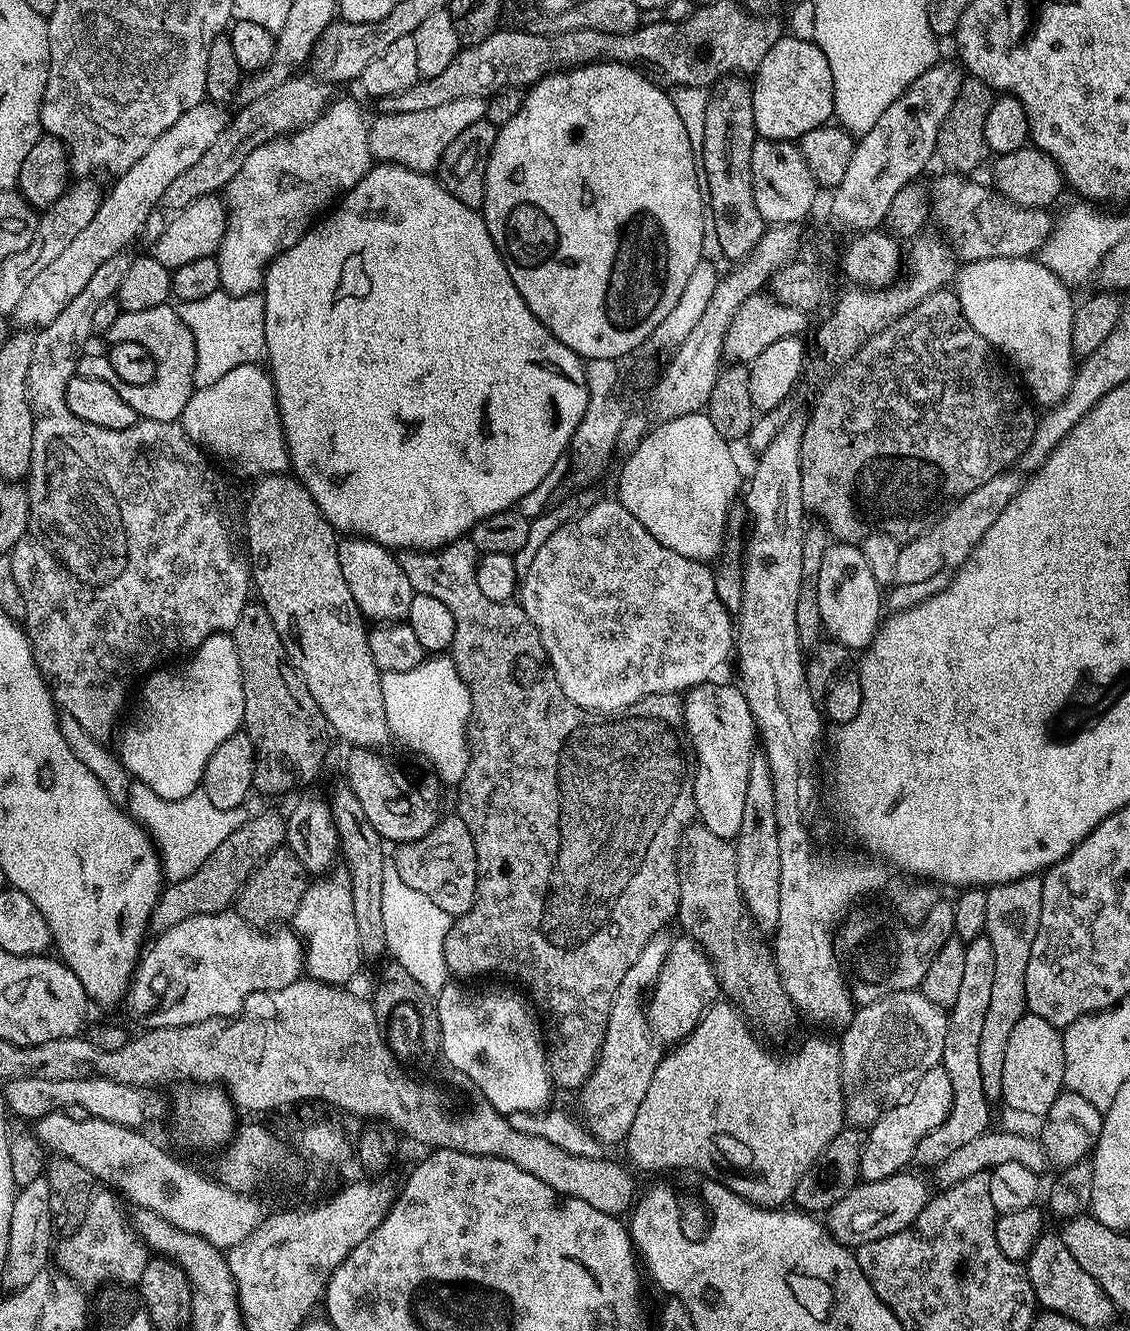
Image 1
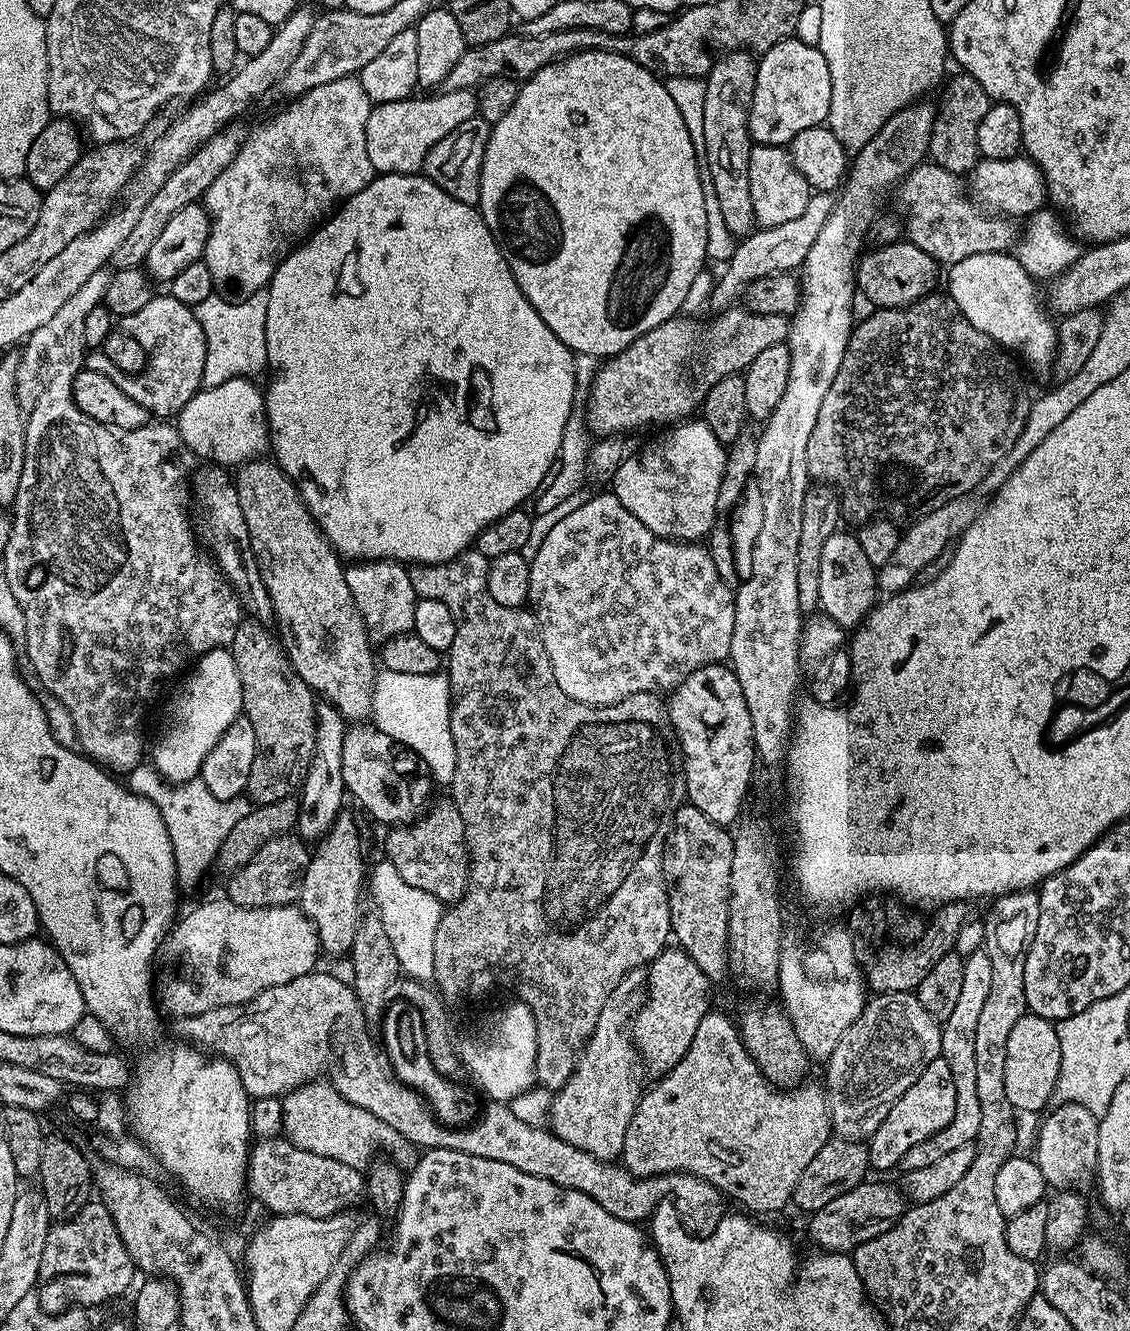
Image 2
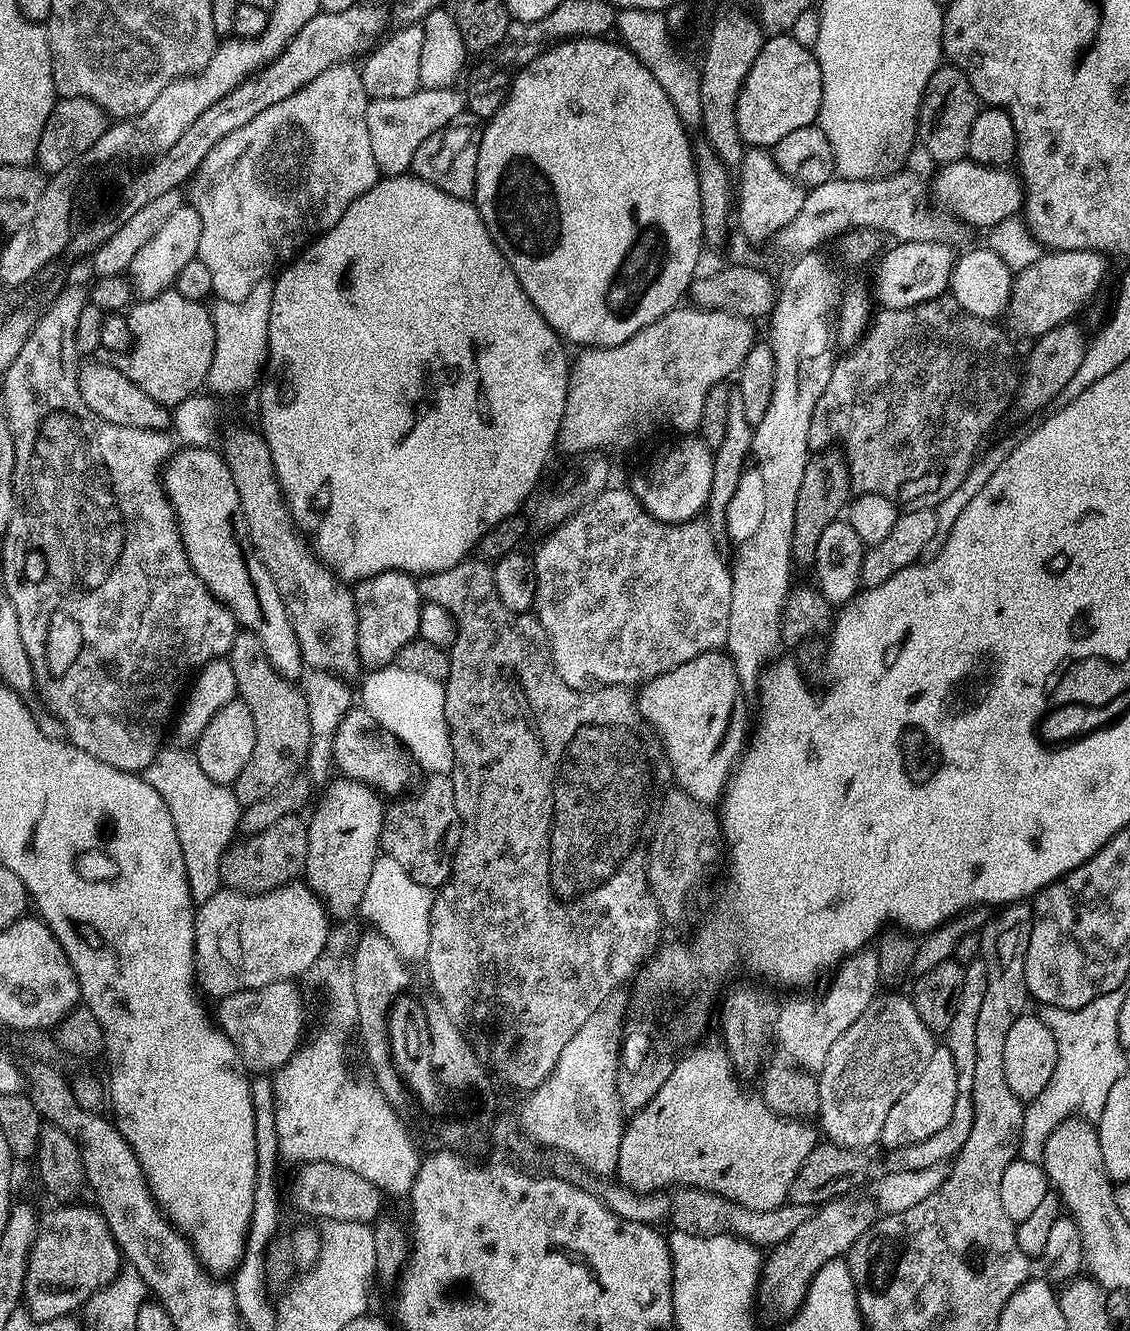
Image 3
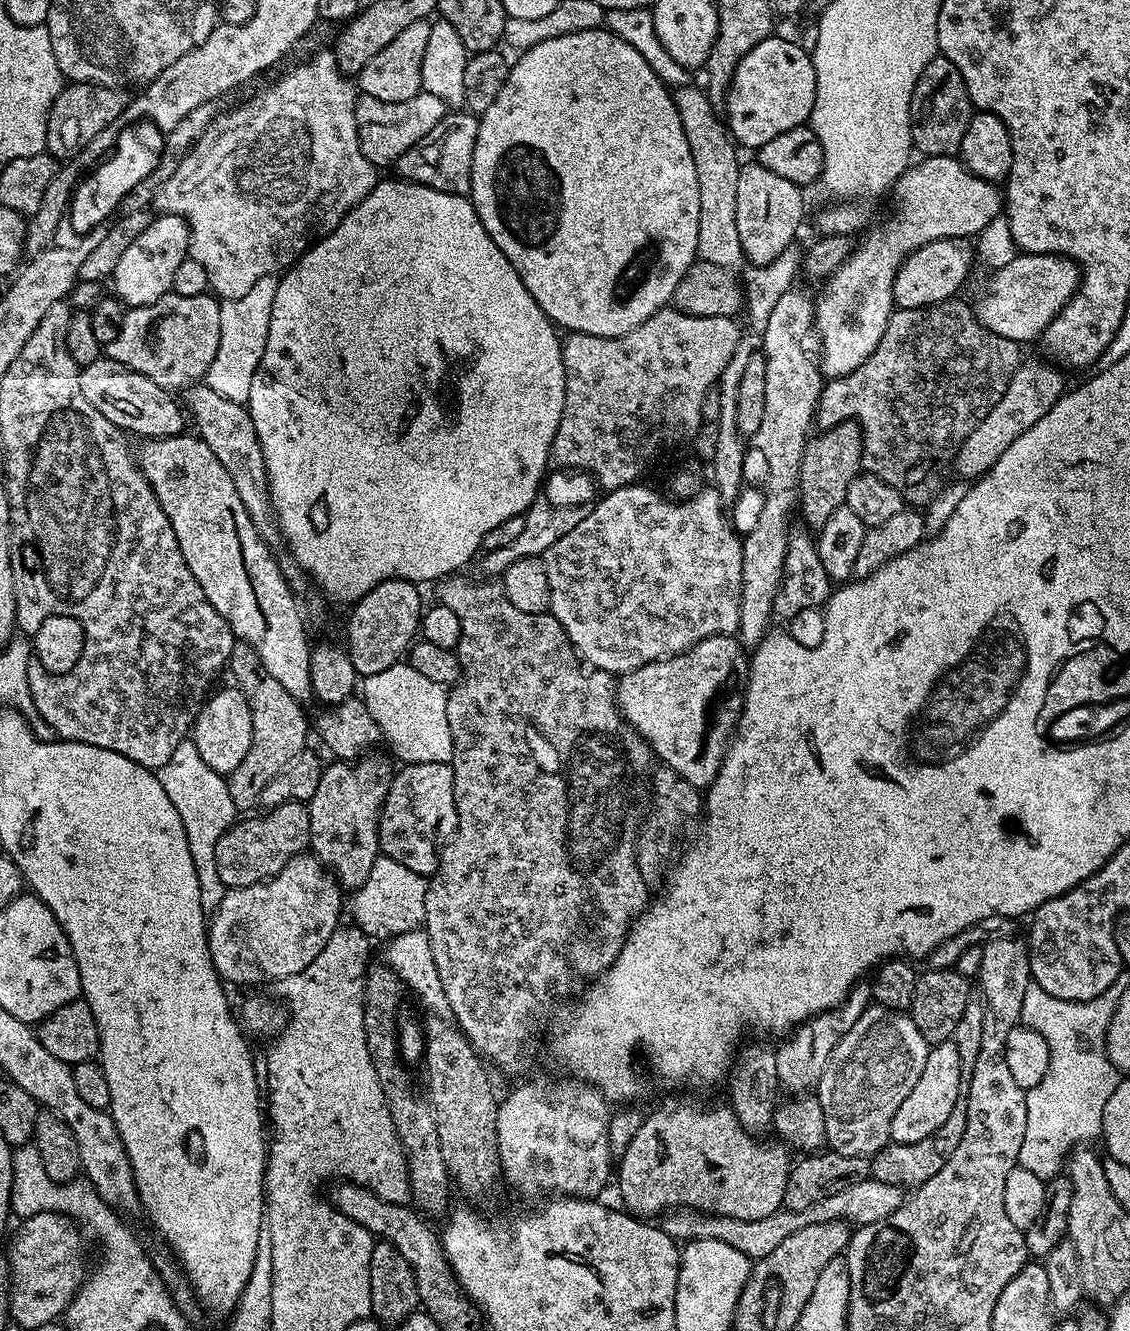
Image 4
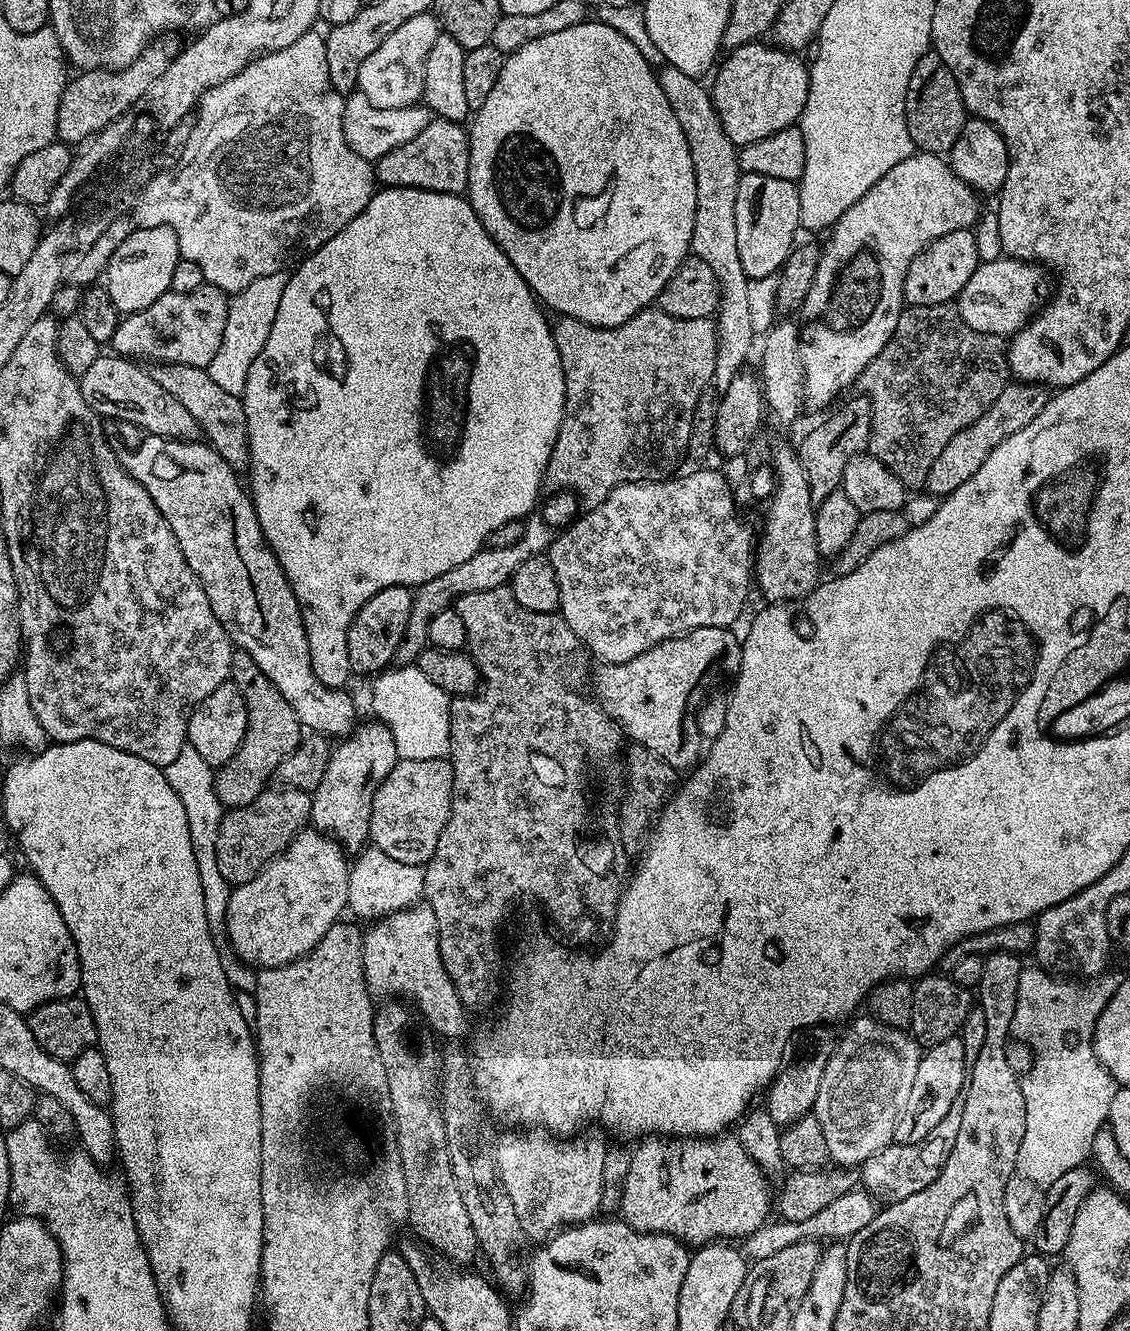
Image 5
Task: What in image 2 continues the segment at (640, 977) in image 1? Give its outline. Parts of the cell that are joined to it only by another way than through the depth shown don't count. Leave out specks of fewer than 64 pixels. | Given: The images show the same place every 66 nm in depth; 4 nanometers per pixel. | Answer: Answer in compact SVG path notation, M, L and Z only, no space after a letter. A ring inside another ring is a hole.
M604 1026L597 1027L580 1054L564 1087L551 1097L546 1120L558 1138L586 1150L599 1160L615 1161L623 1153L626 1126L642 1095L642 1065L636 1046L627 1035L611 1036Z

